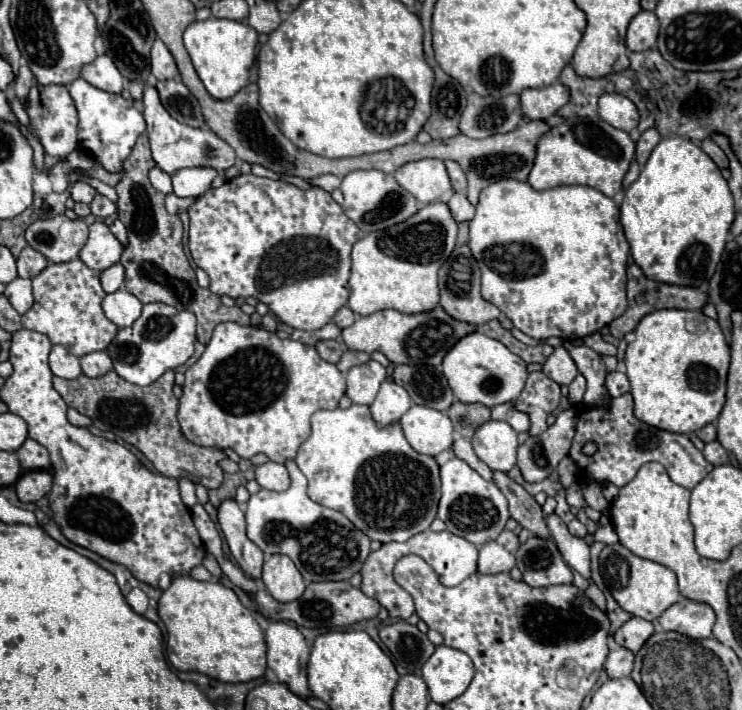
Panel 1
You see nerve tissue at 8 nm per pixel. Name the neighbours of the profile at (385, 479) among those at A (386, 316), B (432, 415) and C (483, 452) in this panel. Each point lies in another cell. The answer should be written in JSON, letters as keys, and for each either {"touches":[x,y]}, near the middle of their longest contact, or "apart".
{"A":"apart","B":{"touches":[409,443]},"C":"apart"}

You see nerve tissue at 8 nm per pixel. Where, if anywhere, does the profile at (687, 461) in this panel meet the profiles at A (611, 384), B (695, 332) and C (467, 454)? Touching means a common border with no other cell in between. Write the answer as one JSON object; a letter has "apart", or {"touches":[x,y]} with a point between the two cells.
{"A":{"touches":[619,395]},"B":{"touches":[653,425]},"C":"apart"}

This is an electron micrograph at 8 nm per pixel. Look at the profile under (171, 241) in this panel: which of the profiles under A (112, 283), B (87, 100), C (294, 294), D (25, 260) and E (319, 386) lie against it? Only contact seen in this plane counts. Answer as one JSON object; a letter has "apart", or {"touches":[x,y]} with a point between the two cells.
{"A":{"touches":[124,274]},"B":{"touches":[130,152]},"C":{"touches":[213,291]},"D":"apart","E":{"touches":[226,321]}}

